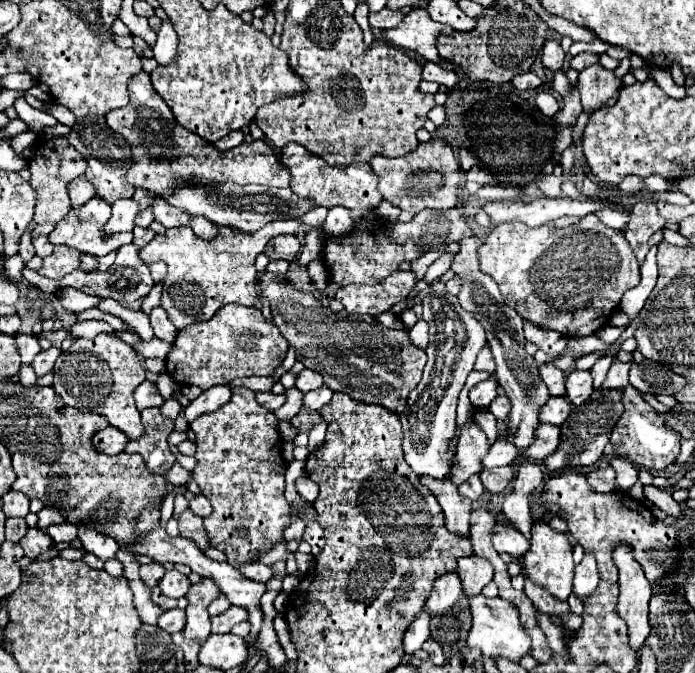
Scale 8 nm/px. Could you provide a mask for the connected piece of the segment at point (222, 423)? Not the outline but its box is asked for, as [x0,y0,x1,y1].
[190,387,290,567]

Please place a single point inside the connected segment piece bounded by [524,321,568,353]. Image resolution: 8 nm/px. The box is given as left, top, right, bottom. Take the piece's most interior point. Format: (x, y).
(550, 341)

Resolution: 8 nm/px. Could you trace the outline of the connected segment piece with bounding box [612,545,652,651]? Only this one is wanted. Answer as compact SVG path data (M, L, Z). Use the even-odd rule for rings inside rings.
M620 545L612 553L618 571L620 571L620 597L618 597L618 615L628 625L628 637L630 647L638 651L646 637L650 635L650 623L648 623L648 603L652 597L652 585L644 577L642 567L636 563L632 549L626 545Z

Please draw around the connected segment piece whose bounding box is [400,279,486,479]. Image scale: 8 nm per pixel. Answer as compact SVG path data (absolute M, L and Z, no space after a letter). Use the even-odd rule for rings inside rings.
M436 279L430 283L432 293L424 297L424 321L430 327L430 343L426 349L428 363L424 367L422 381L408 395L402 423L402 451L406 463L416 475L430 475L436 479L446 479L452 465L450 443L456 429L456 403L458 395L466 383L468 373L474 369L476 355L486 345L484 327L472 317L470 311L464 311L458 303L458 297L446 293L446 285Z

